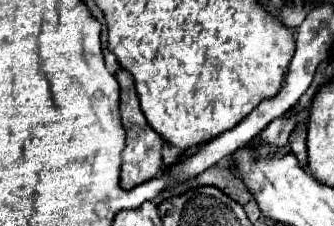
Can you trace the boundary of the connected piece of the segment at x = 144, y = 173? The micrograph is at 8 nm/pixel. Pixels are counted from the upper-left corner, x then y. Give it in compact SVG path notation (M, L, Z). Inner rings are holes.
M119 68L115 72L115 78L121 86L121 104L119 104L119 112L121 112L121 122L123 128L127 132L127 144L123 150L123 164L121 164L121 186L125 188L133 188L137 184L143 184L151 178L157 176L157 172L161 170L161 146L163 146L163 138L149 126L141 106L139 106L139 98L135 92L135 84L133 84L133 76Z

